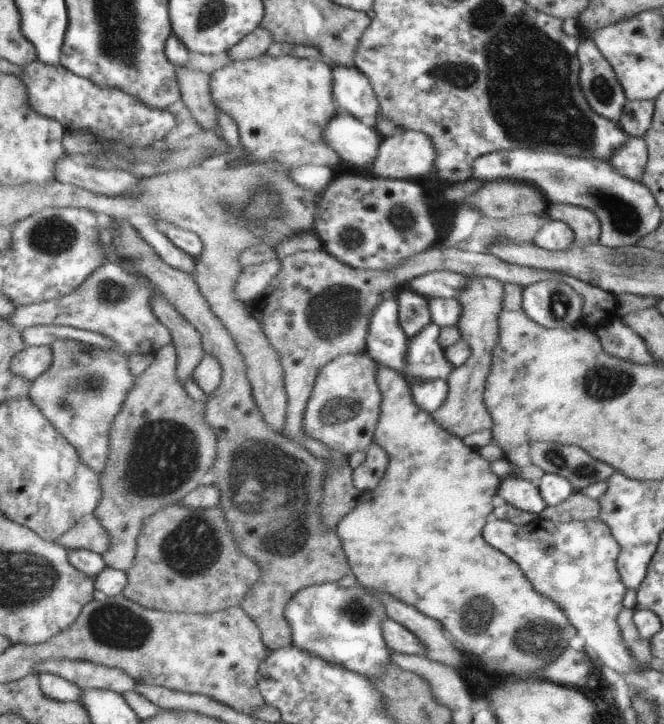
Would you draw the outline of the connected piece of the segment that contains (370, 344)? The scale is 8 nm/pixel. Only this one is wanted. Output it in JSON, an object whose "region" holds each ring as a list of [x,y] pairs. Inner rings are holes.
{"region":[[[384,298],[372,312],[370,316],[370,324],[368,324],[368,332],[366,332],[366,353],[371,360],[378,362],[380,366],[388,366],[396,372],[400,372],[401,377],[406,378],[404,374],[404,366],[407,364],[408,339],[404,333],[402,322],[399,321],[399,305],[397,298]]]}

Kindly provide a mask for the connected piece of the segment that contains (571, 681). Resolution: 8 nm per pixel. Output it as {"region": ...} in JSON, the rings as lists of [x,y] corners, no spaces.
{"region":[[[568,648],[554,664],[544,670],[544,678],[564,686],[586,686],[588,674],[592,670],[592,662],[584,652]]]}

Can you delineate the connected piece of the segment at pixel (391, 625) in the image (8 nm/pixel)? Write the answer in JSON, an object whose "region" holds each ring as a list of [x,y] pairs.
{"region":[[[389,617],[383,621],[383,637],[386,638],[386,645],[394,652],[400,654],[422,655],[425,656],[427,649],[410,629],[406,629],[398,622]]]}

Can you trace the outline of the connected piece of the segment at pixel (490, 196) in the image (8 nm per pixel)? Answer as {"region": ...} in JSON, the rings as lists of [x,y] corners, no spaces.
{"region":[[[496,180],[482,184],[459,204],[480,208],[481,216],[495,219],[508,219],[523,214],[542,215],[549,206],[540,190],[530,184],[512,180]]]}

